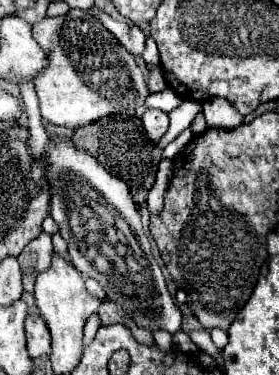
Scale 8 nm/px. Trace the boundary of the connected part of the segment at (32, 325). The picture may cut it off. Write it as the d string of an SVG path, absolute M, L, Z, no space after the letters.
M32 314L26 318L26 338L28 338L28 352L32 358L50 354L50 330L42 316Z

